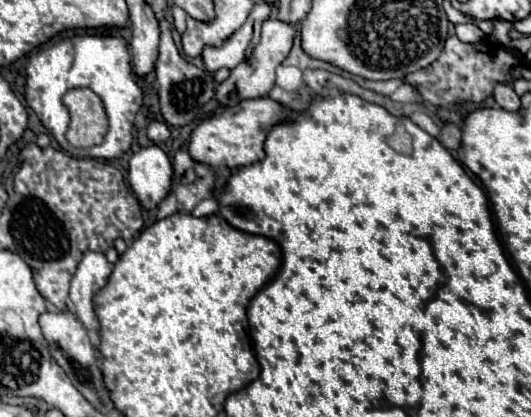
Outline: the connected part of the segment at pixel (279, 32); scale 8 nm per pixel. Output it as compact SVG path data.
M279 18L265 20L263 22L263 32L261 32L261 42L255 46L255 50L251 54L251 64L241 62L237 68L231 70L229 78L217 86L215 96L217 96L219 104L221 106L235 106L241 100L267 96L269 90L275 84L275 70L277 70L279 64L283 64L283 60L291 52L293 40L295 40L295 26L289 26L289 22L281 22Z

